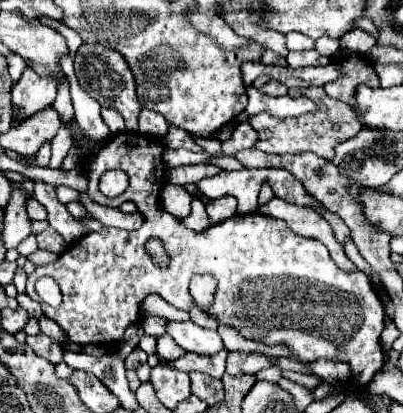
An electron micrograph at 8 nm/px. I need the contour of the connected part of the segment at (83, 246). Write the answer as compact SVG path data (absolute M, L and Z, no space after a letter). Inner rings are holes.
M119 132L119 134L113 134L101 146L101 150L97 154L87 156L87 160L85 160L85 172L87 172L87 180L89 180L87 194L97 204L107 204L107 206L121 206L123 202L131 200L137 204L145 222L139 228L139 232L105 228L101 232L85 234L83 240L73 242L59 256L57 262L35 268L35 272L27 280L29 298L37 300L43 308L43 314L61 326L61 330L67 334L69 342L105 346L105 344L121 342L125 330L141 322L141 304L149 294L157 294L167 304L171 304L179 310L185 310L185 312L189 312L191 308L205 310L203 306L199 306L193 300L193 296L189 292L189 280L195 274L211 274L217 280L217 290L213 296L213 304L205 310L209 316L213 316L217 322L237 330L239 334L243 334L249 340L257 340L267 346L285 344L291 350L291 354L303 364L311 364L319 358L333 360L333 362L345 362L351 368L349 384L355 390L363 390L373 380L373 376L381 370L381 366L385 362L385 354L383 354L381 342L379 342L381 330L385 326L385 310L383 310L383 302L379 300L377 292L369 284L367 276L363 272L347 274L347 272L339 270L329 256L329 250L319 240L297 236L283 220L263 216L259 212L235 214L219 224L209 226L203 232L195 232L195 230L187 228L181 220L177 220L173 214L169 214L169 212L165 212L165 208L161 208L161 188L165 184L165 172L167 172L167 166L163 162L163 152L165 152L165 144L161 140L141 136L139 132ZM113 168L121 168L129 176L129 188L117 198L105 198L97 188L99 176ZM149 236L159 236L163 240L163 246L167 248L167 252L171 256L169 270L159 270L147 256L145 240ZM41 276L51 276L59 284L61 294L63 294L63 302L59 308L45 304L37 296L35 280Z

